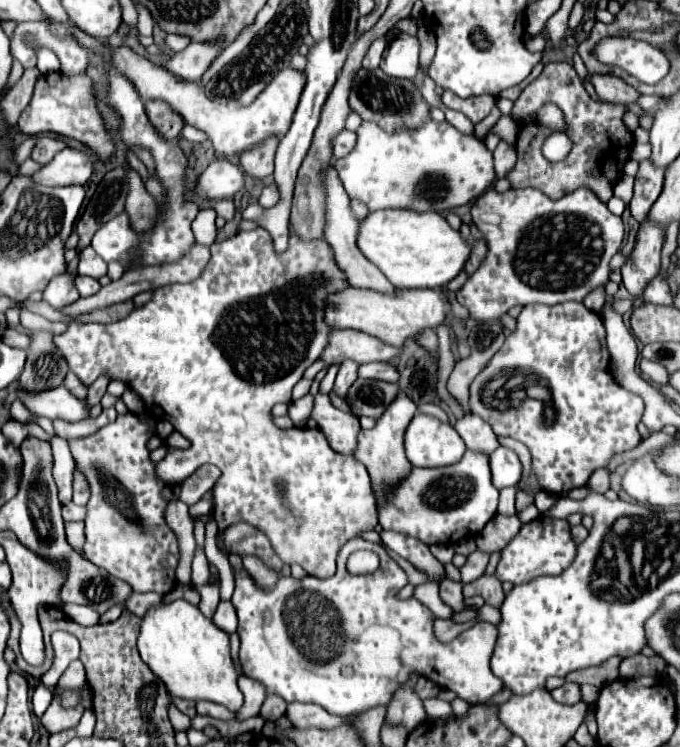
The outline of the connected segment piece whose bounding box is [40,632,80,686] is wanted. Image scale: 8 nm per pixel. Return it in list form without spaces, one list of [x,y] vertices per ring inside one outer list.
[[[54,632],[52,634],[52,648],[54,648],[54,662],[52,668],[42,676],[42,684],[56,686],[66,666],[80,656],[80,644],[72,634],[66,632]]]

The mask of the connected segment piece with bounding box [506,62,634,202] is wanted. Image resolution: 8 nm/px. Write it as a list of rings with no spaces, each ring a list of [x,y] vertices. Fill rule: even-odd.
[[[568,62],[546,64],[542,74],[522,90],[520,98],[514,102],[514,108],[512,108],[512,116],[518,120],[518,128],[520,128],[516,138],[516,152],[528,154],[528,156],[518,156],[518,164],[514,166],[514,172],[506,174],[512,188],[514,190],[528,188],[528,186],[538,188],[554,200],[574,192],[576,188],[590,188],[602,202],[608,202],[612,198],[612,190],[616,182],[622,176],[624,164],[630,158],[630,150],[634,144],[632,132],[628,128],[624,130],[624,122],[622,122],[622,116],[626,114],[626,110],[628,110],[626,106],[592,100],[590,94],[580,84],[580,78],[572,68],[572,64]],[[548,102],[556,104],[562,110],[566,120],[564,134],[572,140],[574,148],[578,144],[578,152],[570,150],[564,162],[551,163],[542,154],[544,140],[554,132],[544,124],[540,124],[538,120],[540,108]]]

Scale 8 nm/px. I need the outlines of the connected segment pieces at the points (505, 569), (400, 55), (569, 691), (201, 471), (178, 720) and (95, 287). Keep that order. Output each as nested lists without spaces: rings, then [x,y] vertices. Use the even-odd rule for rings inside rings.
[[[540,516],[534,522],[524,524],[520,532],[508,542],[508,546],[500,554],[500,562],[494,574],[500,582],[526,584],[538,576],[556,576],[564,572],[574,558],[576,558],[576,544],[570,536],[570,524],[566,520]]]
[[[400,34],[386,48],[380,68],[388,76],[414,78],[418,72],[418,52],[420,52],[418,38],[410,36],[410,34]]]
[[[564,682],[560,688],[552,690],[550,694],[552,694],[552,698],[554,698],[556,702],[560,702],[560,704],[576,704],[576,702],[582,698],[580,686],[574,684],[574,682]]]
[[[204,464],[198,468],[198,472],[194,472],[192,476],[188,476],[182,484],[180,484],[180,500],[186,506],[196,504],[206,492],[210,492],[216,484],[220,476],[220,470],[212,464]]]
[[[170,702],[170,706],[168,706],[168,716],[170,716],[170,722],[172,722],[172,726],[174,726],[176,730],[186,730],[186,728],[190,728],[190,718],[188,718],[186,714],[180,714],[172,702]]]
[[[78,276],[78,278],[76,278],[76,288],[78,288],[80,296],[92,296],[92,294],[96,294],[102,286],[100,286],[98,280],[94,280],[94,278],[90,278],[90,276]]]

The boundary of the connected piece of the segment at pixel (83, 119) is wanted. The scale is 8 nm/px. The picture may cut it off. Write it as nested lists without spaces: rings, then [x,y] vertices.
[[[50,72],[46,76],[42,74],[34,86],[30,104],[20,114],[18,128],[26,136],[54,132],[58,136],[78,140],[84,146],[88,146],[90,150],[94,150],[100,160],[108,160],[116,150],[116,146],[106,130],[104,118],[98,110],[96,88],[88,74],[76,74],[76,76],[66,76],[60,72]]]

